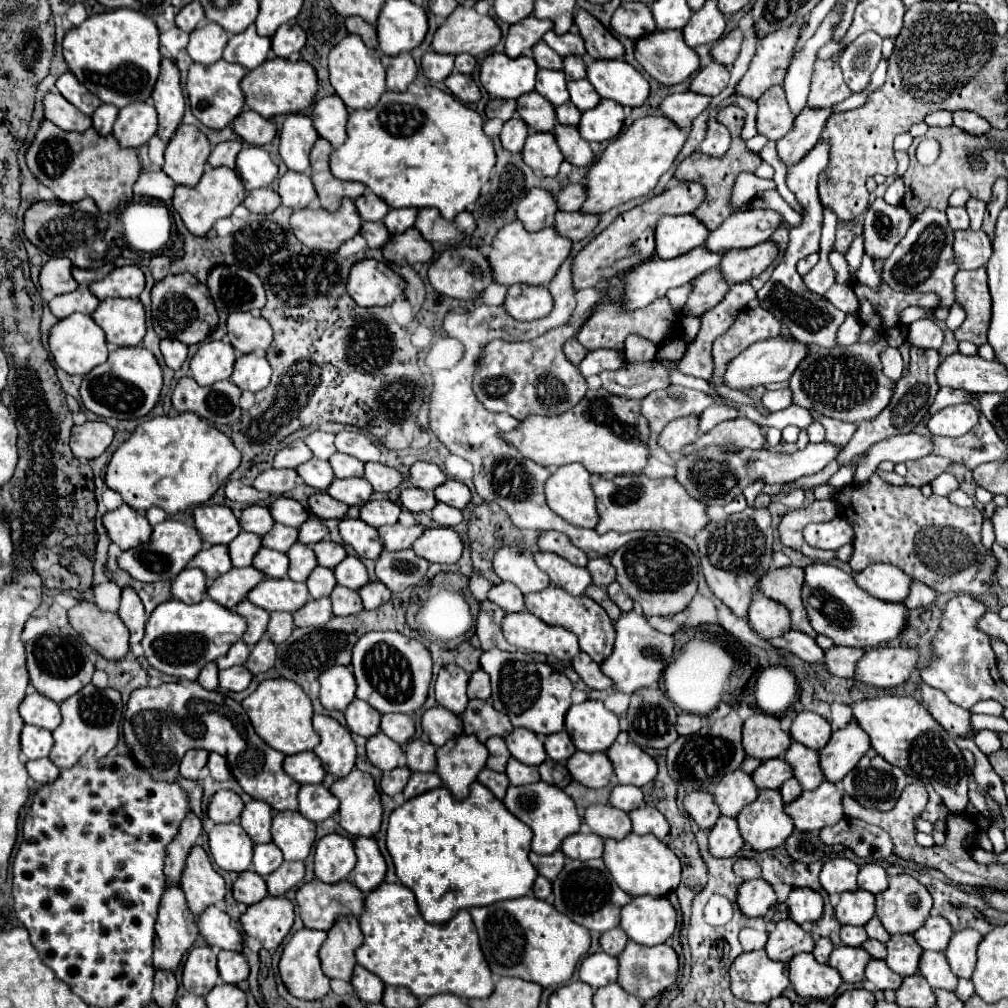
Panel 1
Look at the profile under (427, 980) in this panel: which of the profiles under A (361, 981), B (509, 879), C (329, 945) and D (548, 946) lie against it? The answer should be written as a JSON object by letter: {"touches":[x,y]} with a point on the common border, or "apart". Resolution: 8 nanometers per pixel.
{"A":{"touches":[372,972]},"B":{"touches":[420,911]},"C":{"touches":[362,940]},"D":{"touches":[480,945]}}

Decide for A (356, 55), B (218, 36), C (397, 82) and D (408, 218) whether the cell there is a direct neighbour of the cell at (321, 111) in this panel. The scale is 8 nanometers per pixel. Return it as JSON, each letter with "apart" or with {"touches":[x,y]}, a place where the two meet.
{"A":{"touches":[342,102]},"B":"apart","C":"apart","D":"apart"}

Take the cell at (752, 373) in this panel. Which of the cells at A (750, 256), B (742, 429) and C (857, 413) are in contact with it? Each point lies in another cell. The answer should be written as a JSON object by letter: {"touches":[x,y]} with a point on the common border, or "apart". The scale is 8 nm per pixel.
{"A":"apart","B":"apart","C":{"touches":[798,364]}}

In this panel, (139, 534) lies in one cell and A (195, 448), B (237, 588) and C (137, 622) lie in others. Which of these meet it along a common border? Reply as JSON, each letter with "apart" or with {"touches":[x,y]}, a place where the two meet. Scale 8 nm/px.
{"A":{"touches":[134,508]},"B":"apart","C":"apart"}

